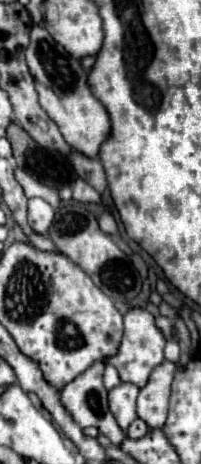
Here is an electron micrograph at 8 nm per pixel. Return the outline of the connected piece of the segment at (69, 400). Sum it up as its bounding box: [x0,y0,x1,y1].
[60,364,126,446]

